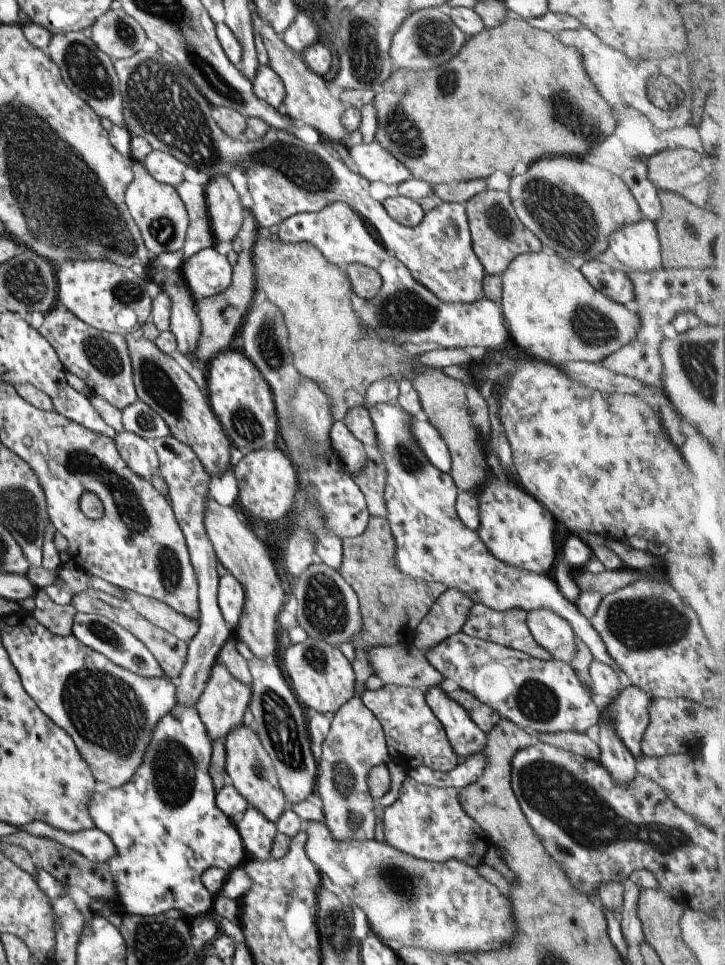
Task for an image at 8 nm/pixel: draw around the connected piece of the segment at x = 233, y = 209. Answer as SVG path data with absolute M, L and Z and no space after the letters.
M220 173L204 187L215 244L236 239L247 211L240 203L234 184L226 173Z

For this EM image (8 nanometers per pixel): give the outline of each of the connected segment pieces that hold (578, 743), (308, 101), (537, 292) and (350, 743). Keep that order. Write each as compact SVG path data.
M546 733L536 735L537 741L555 746L563 751L598 761L601 753L598 744L584 733Z
M269 24L260 28L263 43L269 54L269 65L282 79L286 96L282 104L282 112L297 125L308 124L315 128L325 141L343 142L349 138L350 133L343 127L343 114L345 113L341 98L337 99L328 91L326 82L318 73L312 72L301 56L294 54L289 46L282 40Z
M540 249L518 255L501 274L503 297L500 306L507 322L512 345L526 356L561 365L574 361L600 363L623 345L634 339L641 329L639 314L625 308L596 290L591 282L568 259L555 251L546 254Z
M354 696L332 715L329 733L321 746L320 770L314 791L323 802L324 824L330 832L329 838L334 837L335 841L374 839L376 800L370 794L367 778L371 768L386 765L391 760L380 721L360 696Z

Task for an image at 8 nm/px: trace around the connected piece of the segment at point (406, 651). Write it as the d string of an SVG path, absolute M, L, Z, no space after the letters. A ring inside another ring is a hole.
M412 642L395 645L378 645L367 650L367 658L373 668L373 674L384 684L392 683L420 689L426 692L435 686L448 686L442 674L438 672Z

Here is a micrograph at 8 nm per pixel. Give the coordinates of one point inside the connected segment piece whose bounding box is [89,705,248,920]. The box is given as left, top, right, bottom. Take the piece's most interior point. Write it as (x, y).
(166, 828)

